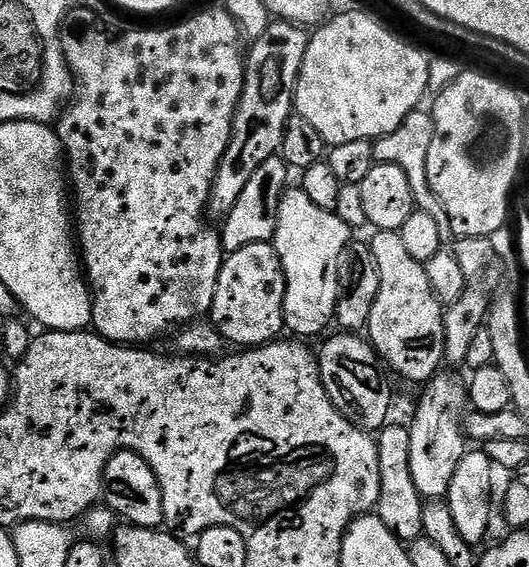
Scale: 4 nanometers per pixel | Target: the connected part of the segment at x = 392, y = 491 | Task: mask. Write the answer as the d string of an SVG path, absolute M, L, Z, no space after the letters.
M389 424L376 435L379 448L379 464L381 465L381 495L375 511L377 518L391 528L391 532L399 541L411 544L423 535L423 508L419 488L415 488L415 480L411 476L411 436L408 425L393 426Z

